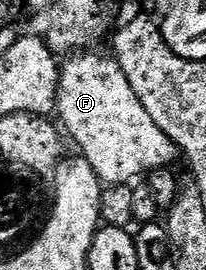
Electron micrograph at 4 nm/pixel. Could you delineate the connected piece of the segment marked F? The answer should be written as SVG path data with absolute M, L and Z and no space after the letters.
M84 51L77 52L73 55L70 55L66 60L62 63L60 67L59 74L59 82L58 82L58 100L56 102L56 113L59 114L61 120L59 119L60 125L64 128L64 131L73 138L74 142L77 144L80 155L86 160L87 163L90 164L90 167L93 168L95 175L98 176L100 183L104 185L110 186L118 186L118 185L128 185L132 183L133 178L140 175L146 175L151 173L153 170L162 170L168 169L172 167L175 163L173 163L176 159L179 160L181 156L181 151L175 142L169 140L169 136L166 136L165 132L162 132L161 128L154 123L153 118L149 115L149 112L145 110L145 106L141 104L141 100L137 99L137 94L133 92L132 85L129 84L128 77L125 76L123 72L121 72L119 62L116 62L114 57L101 56L99 52L92 51Z

